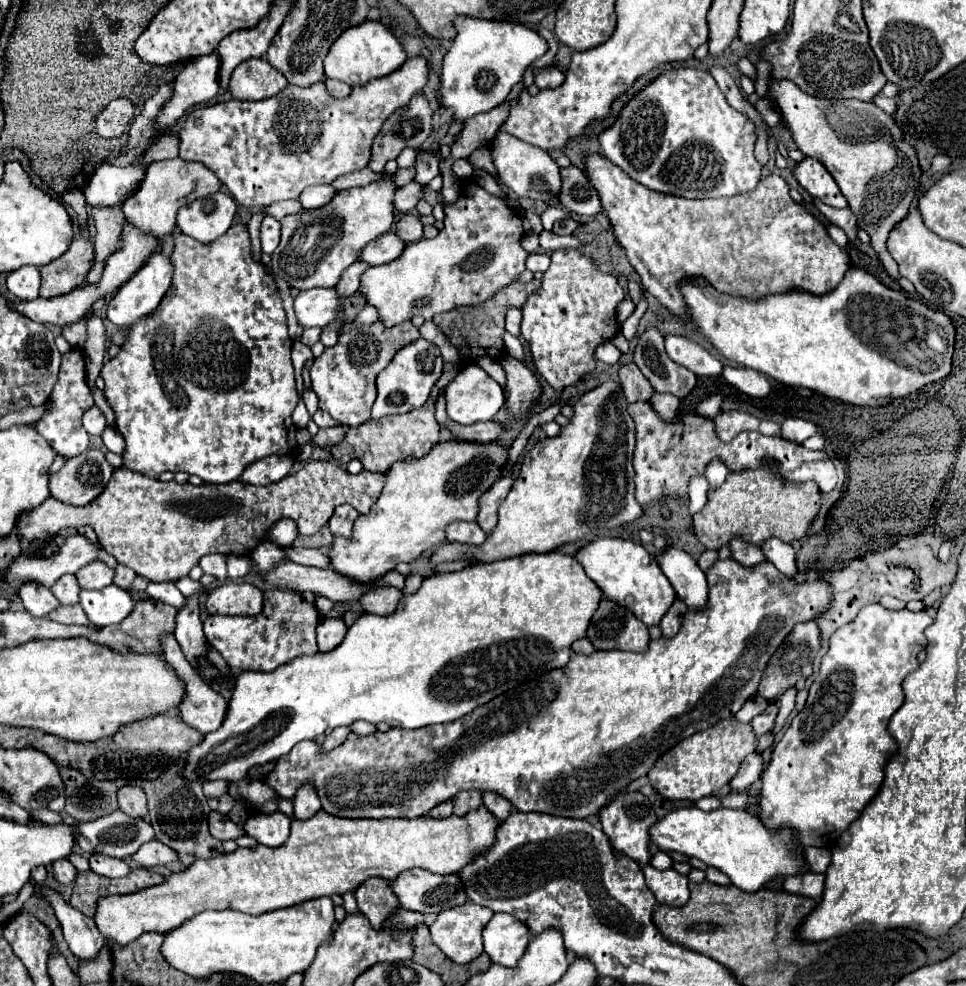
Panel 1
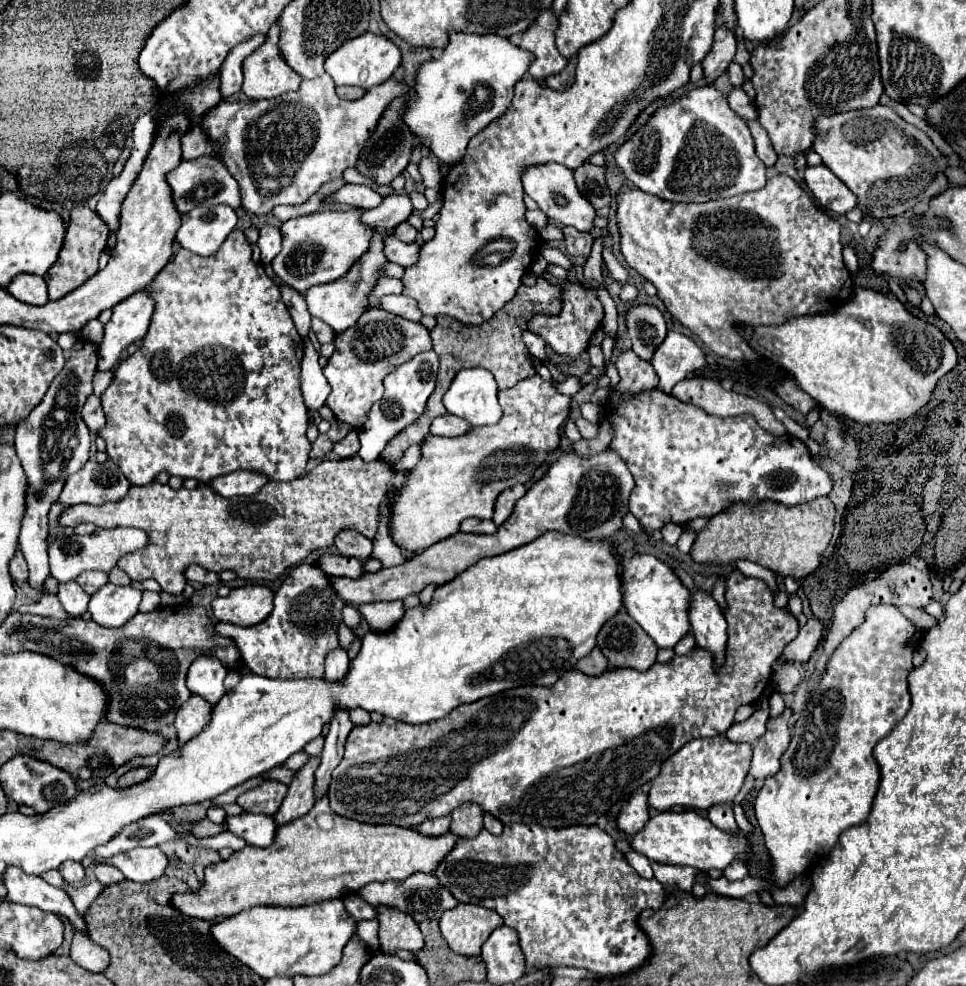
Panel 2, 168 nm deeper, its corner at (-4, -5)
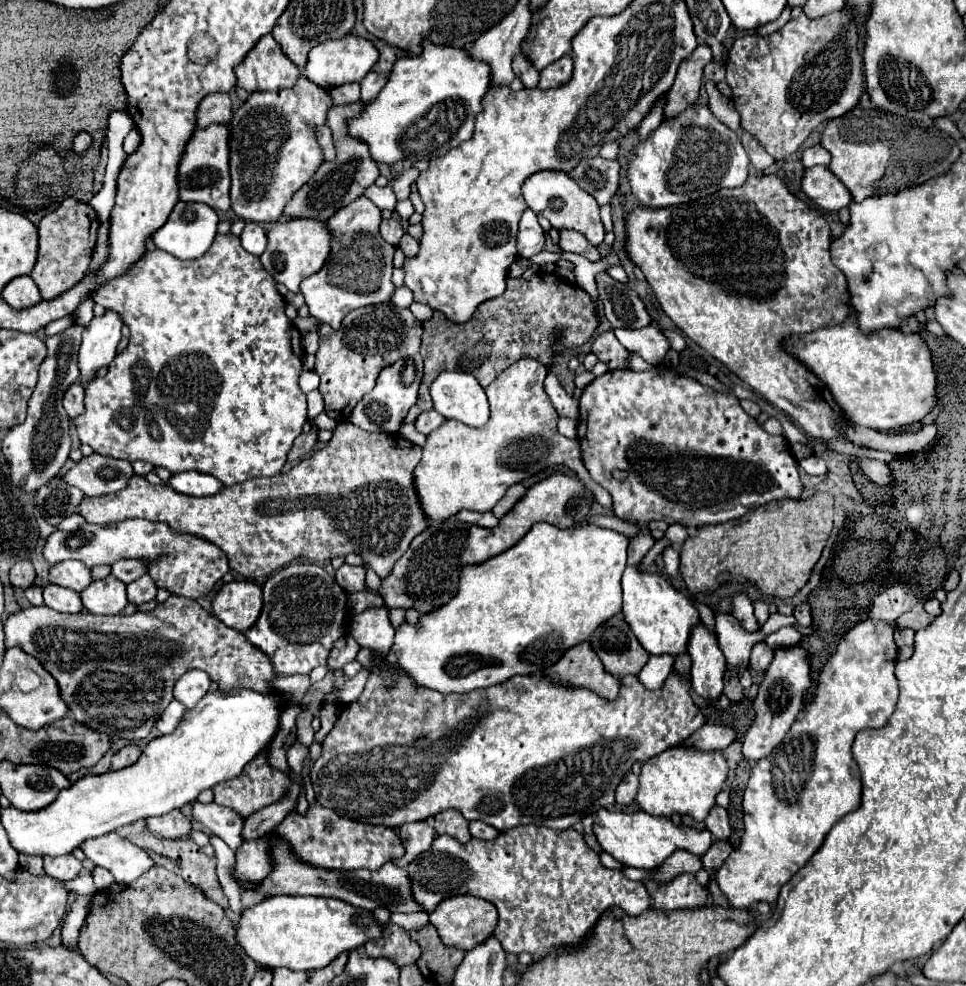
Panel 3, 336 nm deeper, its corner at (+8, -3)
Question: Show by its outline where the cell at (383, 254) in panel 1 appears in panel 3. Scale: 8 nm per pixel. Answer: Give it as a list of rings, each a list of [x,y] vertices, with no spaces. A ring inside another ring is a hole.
[[[403,235],[401,237],[401,243],[399,243],[399,247],[403,249],[403,253],[407,255],[407,257],[415,257],[417,255],[417,251],[419,251],[419,241],[415,241],[411,235]]]

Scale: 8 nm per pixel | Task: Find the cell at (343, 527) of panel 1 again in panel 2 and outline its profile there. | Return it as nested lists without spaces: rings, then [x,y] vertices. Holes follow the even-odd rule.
[[[343,529],[335,535],[335,547],[341,555],[351,555],[359,561],[365,561],[373,551],[373,541],[363,537],[355,529]]]

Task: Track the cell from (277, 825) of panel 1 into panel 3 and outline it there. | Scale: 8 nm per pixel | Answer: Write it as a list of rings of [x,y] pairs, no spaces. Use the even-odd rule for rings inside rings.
[[[193,803],[193,819],[211,829],[217,837],[221,837],[233,851],[241,847],[241,829],[243,829],[243,819],[235,813],[229,811],[229,807],[221,807],[217,803]]]

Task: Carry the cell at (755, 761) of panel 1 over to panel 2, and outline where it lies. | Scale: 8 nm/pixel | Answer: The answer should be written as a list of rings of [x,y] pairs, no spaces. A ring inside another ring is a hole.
[[[785,709],[781,717],[769,719],[765,735],[753,745],[753,761],[749,771],[753,779],[767,779],[769,775],[777,773],[779,757],[785,753],[791,739],[791,729],[789,729],[791,715],[793,715],[791,709]]]

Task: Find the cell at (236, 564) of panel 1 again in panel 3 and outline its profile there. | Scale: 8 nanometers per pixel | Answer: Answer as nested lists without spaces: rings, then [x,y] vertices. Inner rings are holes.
[[[127,519],[109,525],[83,525],[77,531],[55,531],[43,549],[47,565],[75,559],[87,567],[113,565],[119,559],[139,559],[147,561],[147,575],[155,581],[157,589],[167,589],[171,595],[199,599],[205,597],[215,583],[229,571],[227,555],[213,543],[173,531],[167,523],[147,521],[147,519]]]

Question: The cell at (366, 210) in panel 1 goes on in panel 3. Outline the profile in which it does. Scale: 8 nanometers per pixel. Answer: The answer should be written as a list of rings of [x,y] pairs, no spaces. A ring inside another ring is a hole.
[[[315,219],[277,221],[267,237],[269,243],[265,253],[261,255],[261,263],[277,279],[277,283],[285,285],[291,293],[299,293],[299,283],[323,267],[331,247],[331,233],[327,225]]]

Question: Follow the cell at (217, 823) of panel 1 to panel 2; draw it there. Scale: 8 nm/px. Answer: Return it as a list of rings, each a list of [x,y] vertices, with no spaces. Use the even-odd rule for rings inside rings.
[[[203,819],[201,823],[197,823],[197,825],[193,827],[193,835],[197,835],[197,837],[213,837],[213,835],[219,835],[219,833],[223,833],[223,831],[227,831],[225,821],[217,825],[217,823],[209,821],[209,819]]]

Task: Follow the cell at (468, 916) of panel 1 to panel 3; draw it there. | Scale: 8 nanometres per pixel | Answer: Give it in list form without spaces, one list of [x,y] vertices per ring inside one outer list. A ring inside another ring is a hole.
[[[455,895],[449,899],[443,899],[435,911],[431,911],[431,923],[435,925],[441,941],[447,947],[457,947],[457,949],[473,949],[477,945],[481,945],[481,941],[485,941],[487,937],[493,935],[495,925],[497,925],[497,909],[493,907],[493,903],[479,899],[479,897],[471,897],[471,895]]]

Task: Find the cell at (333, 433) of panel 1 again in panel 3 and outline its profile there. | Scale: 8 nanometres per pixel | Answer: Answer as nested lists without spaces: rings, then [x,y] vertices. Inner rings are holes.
[[[311,431],[311,433],[307,433],[307,435],[305,435],[305,433],[299,435],[299,437],[295,439],[293,447],[289,449],[287,459],[289,459],[289,461],[297,461],[297,459],[301,459],[303,455],[311,453],[311,449],[315,447],[315,443],[317,443],[317,435],[315,435],[315,431]]]

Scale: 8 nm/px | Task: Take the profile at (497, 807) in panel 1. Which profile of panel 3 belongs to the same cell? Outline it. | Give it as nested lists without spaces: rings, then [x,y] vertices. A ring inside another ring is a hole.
[[[471,821],[471,823],[469,823],[469,829],[471,829],[471,835],[473,835],[473,837],[477,837],[477,839],[485,839],[485,841],[495,839],[495,837],[499,835],[499,831],[497,831],[495,827],[485,825],[483,821]]]

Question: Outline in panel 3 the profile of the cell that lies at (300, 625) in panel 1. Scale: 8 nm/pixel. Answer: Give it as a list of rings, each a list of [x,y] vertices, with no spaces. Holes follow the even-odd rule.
[[[291,563],[283,569],[279,569],[277,573],[273,573],[265,585],[263,585],[263,593],[265,593],[265,603],[263,603],[263,611],[257,619],[257,623],[245,633],[247,639],[259,647],[263,653],[267,653],[273,661],[275,671],[281,677],[287,675],[309,675],[313,667],[317,665],[327,665],[327,657],[333,649],[333,643],[347,635],[347,591],[341,589],[341,585],[335,581],[335,577],[331,577],[323,565],[317,563]]]

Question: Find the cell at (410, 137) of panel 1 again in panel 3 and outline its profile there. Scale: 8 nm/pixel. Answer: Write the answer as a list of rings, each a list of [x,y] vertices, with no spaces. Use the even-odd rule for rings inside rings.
[[[349,103],[349,105],[333,105],[327,111],[327,125],[333,129],[333,141],[335,141],[335,149],[337,149],[337,157],[335,161],[323,161],[321,167],[315,171],[313,179],[309,179],[309,183],[301,185],[293,199],[285,205],[285,215],[291,219],[317,219],[317,221],[327,221],[335,211],[339,211],[341,207],[349,205],[351,201],[355,201],[357,197],[363,195],[365,187],[373,185],[375,179],[379,177],[379,167],[377,163],[371,159],[369,149],[365,143],[361,143],[359,139],[351,139],[345,127],[345,121],[349,117],[359,115],[361,111],[361,103]]]

